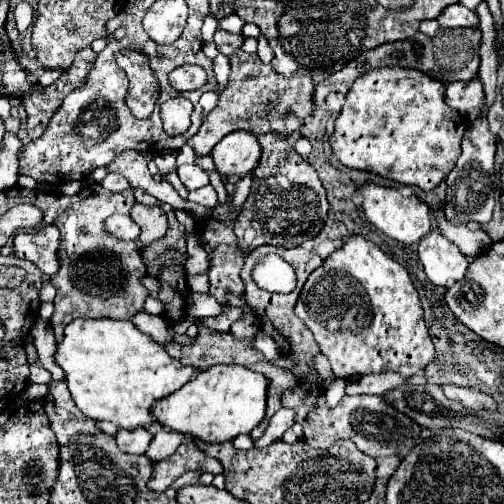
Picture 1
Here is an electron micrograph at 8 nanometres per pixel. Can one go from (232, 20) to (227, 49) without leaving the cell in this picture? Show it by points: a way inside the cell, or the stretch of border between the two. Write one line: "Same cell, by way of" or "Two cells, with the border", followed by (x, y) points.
Two cells, with the border (219, 28), (224, 31), (229, 31), (230, 33), (241, 34)

